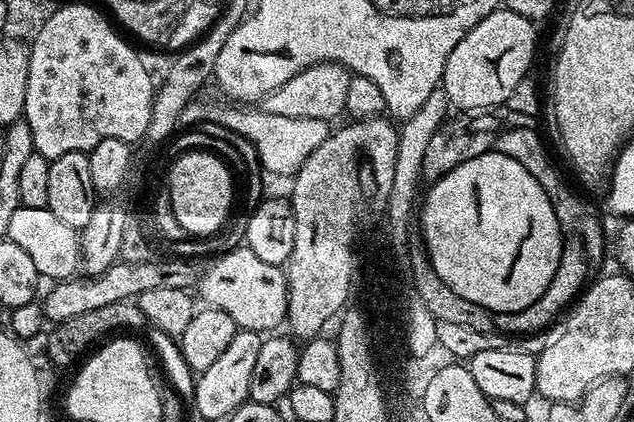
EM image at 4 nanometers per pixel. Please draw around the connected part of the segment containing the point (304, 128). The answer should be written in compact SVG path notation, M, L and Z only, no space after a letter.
M200 98L194 99L182 110L180 123L189 124L185 126L197 126L200 125L197 124L199 122L211 122L240 139L245 138L251 142L256 159L266 173L292 177L308 156L325 141L329 133L328 123L321 120L310 120L309 117L290 119L289 116L270 115L258 108L224 103L221 105L217 102L203 102Z

